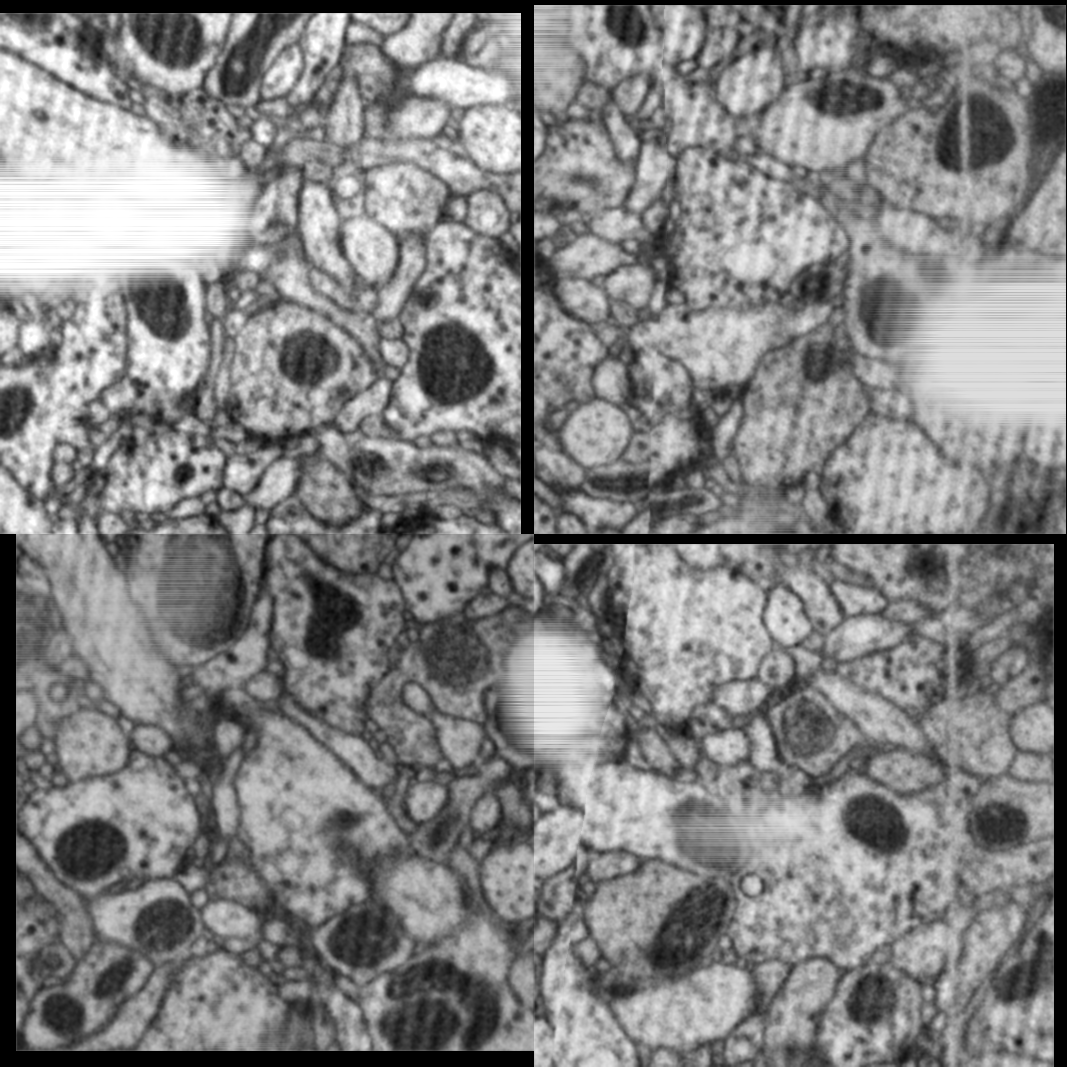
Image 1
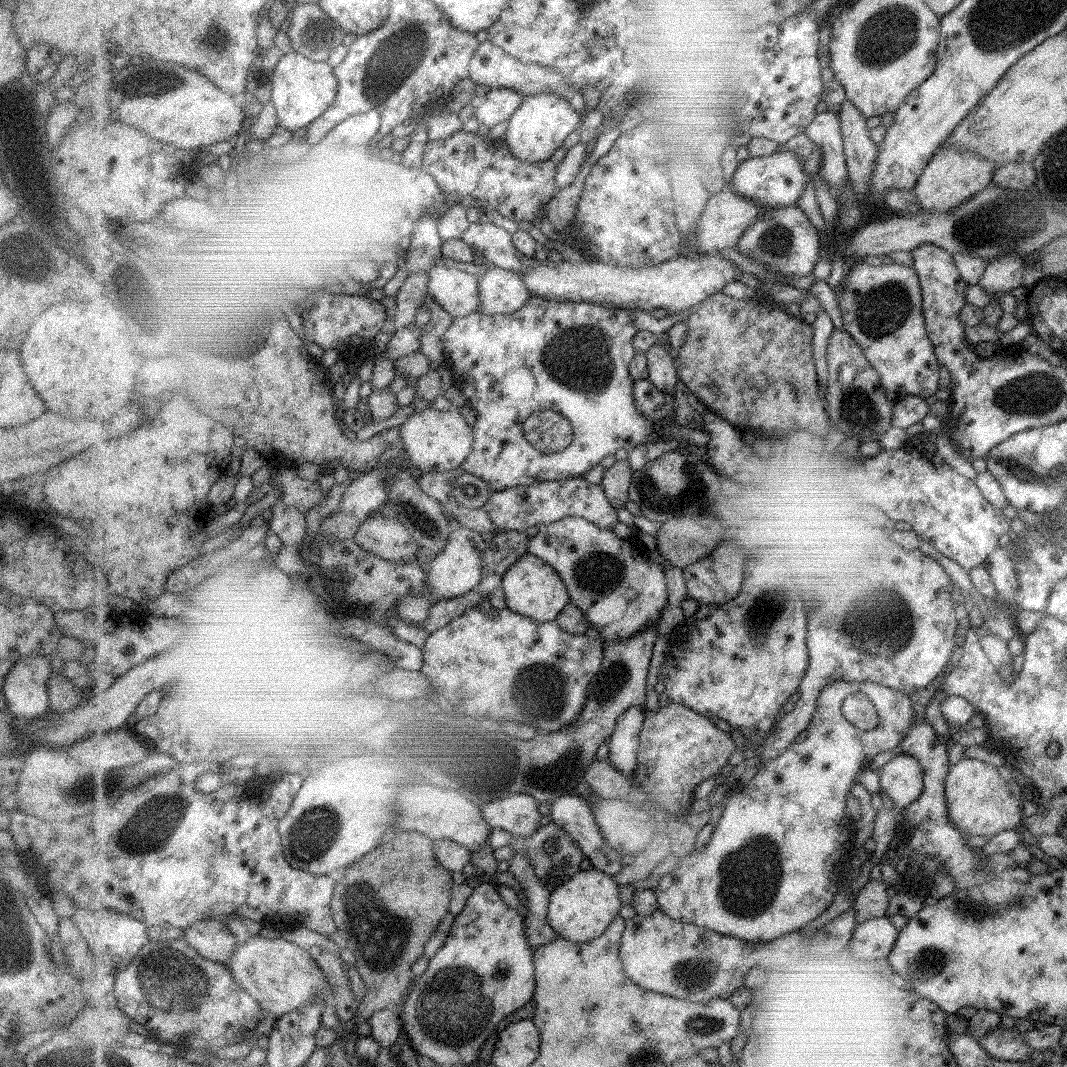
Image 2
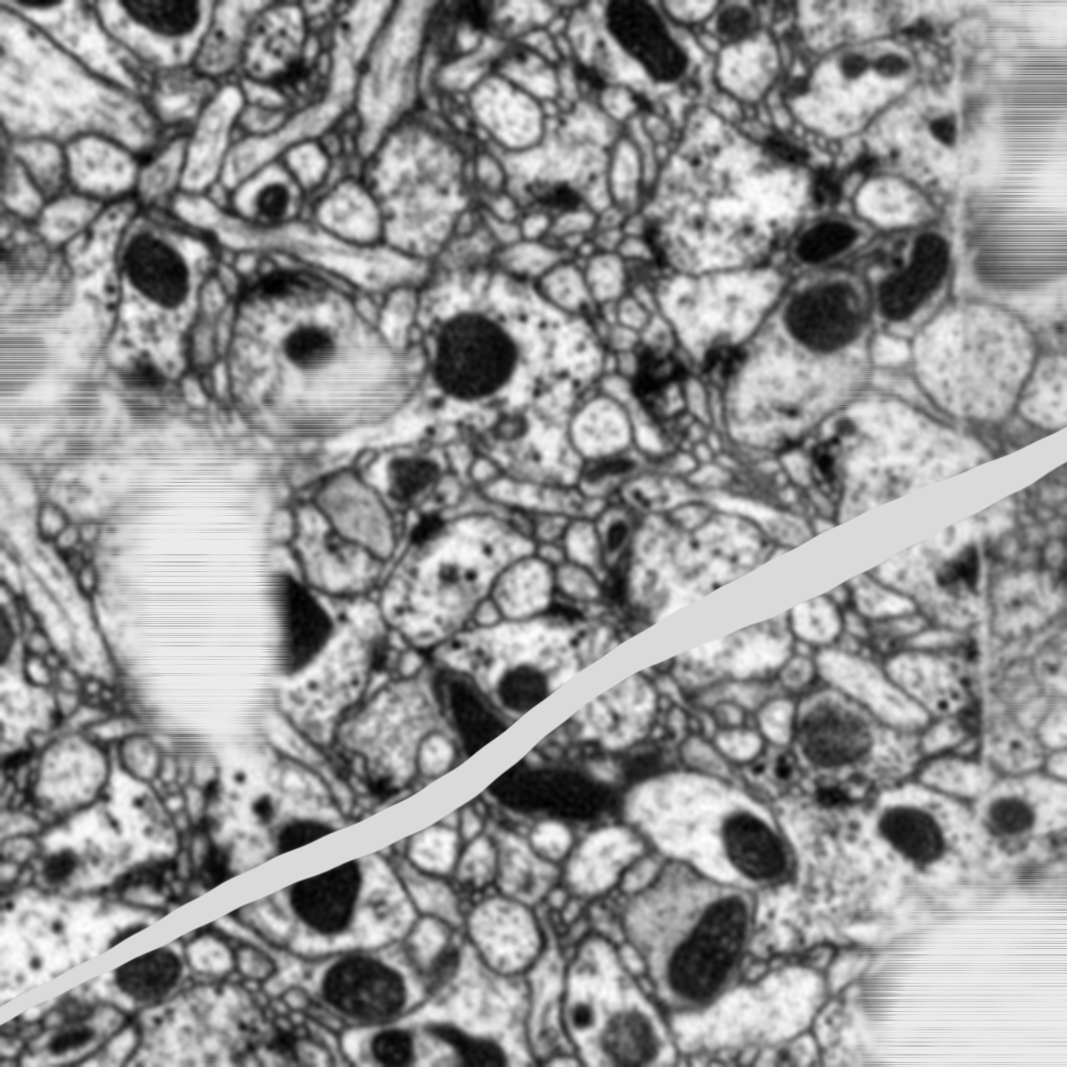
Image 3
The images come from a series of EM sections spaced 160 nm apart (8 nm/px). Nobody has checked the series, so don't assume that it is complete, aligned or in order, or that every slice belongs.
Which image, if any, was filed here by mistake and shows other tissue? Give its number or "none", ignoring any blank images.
none

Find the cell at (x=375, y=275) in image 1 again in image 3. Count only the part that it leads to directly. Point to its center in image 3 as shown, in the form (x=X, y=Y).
(x=349, y=212)

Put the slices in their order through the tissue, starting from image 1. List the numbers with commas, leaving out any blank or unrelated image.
1, 3, 2

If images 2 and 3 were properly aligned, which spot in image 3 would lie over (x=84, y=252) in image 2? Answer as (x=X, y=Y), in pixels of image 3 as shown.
(x=975, y=240)

